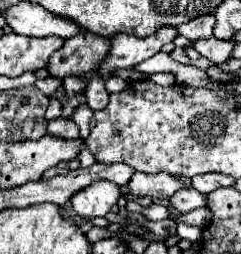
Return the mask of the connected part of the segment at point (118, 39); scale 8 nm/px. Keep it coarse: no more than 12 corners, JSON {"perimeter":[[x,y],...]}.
{"perimeter":[[176,26],[148,38],[116,34],[100,78],[132,68],[178,36]]}

